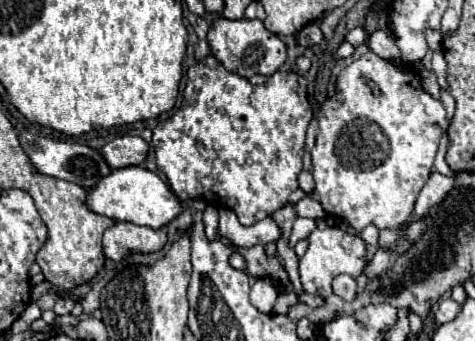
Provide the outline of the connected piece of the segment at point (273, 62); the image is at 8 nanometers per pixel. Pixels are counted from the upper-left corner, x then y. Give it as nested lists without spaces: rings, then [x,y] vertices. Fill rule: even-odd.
[[[219,18],[207,34],[211,54],[233,74],[243,78],[251,78],[255,74],[271,76],[287,58],[285,44],[269,30],[265,30],[263,22],[259,20],[227,20]]]

